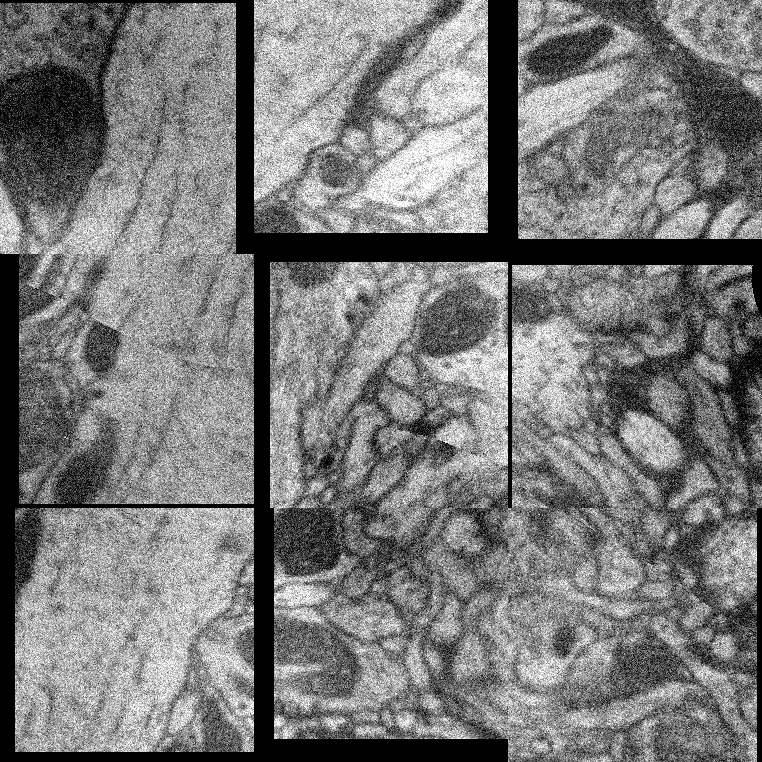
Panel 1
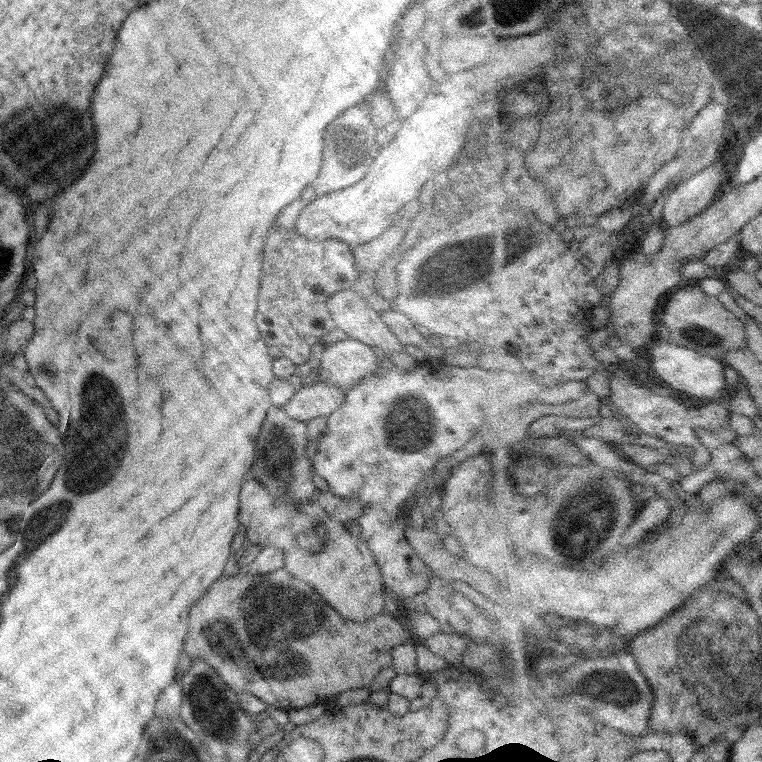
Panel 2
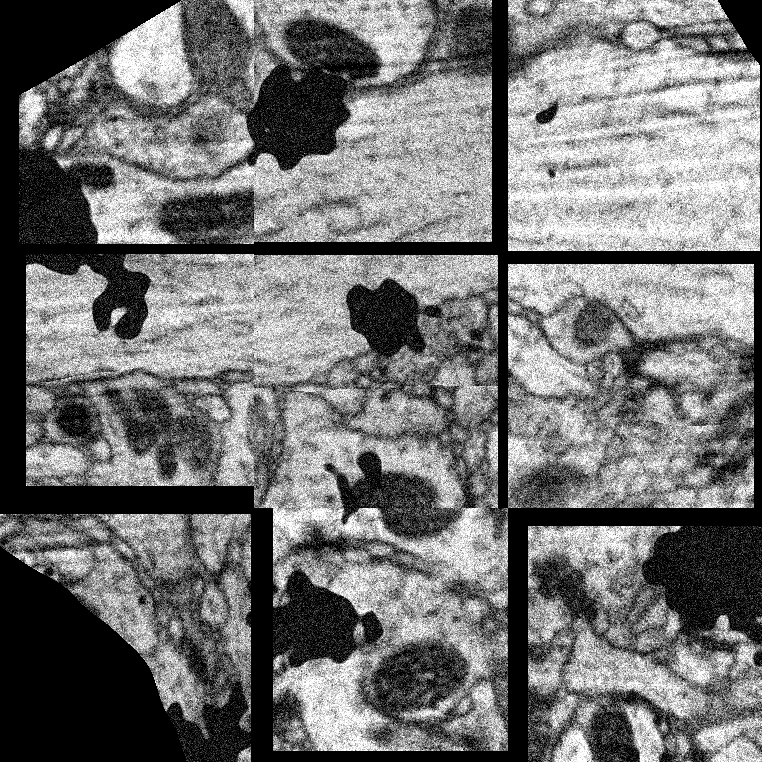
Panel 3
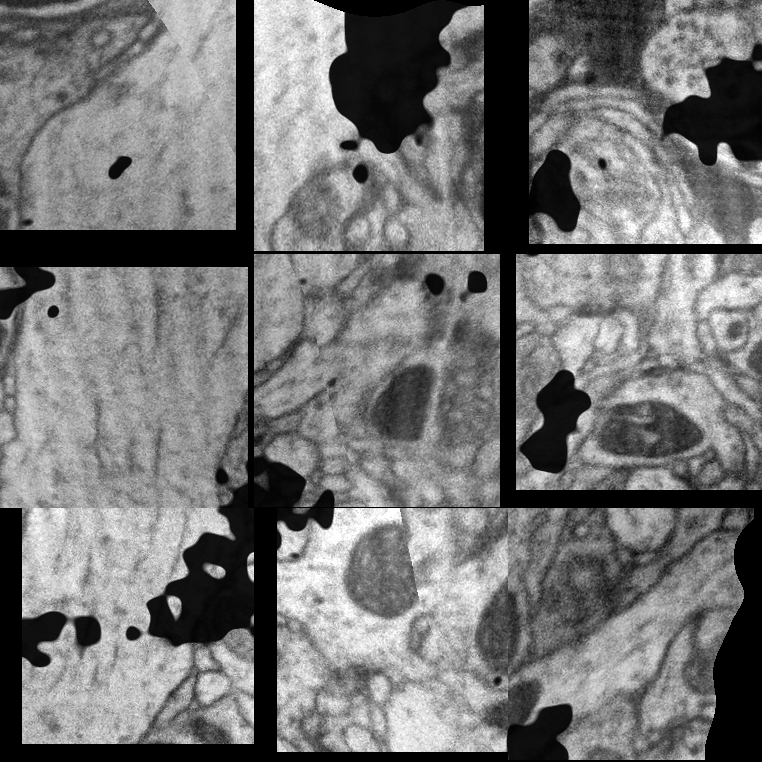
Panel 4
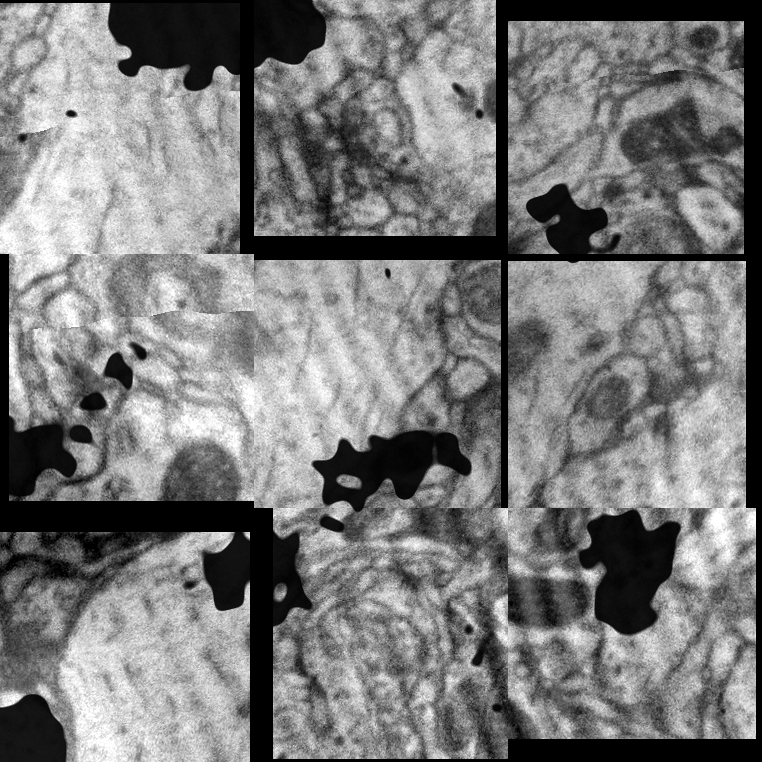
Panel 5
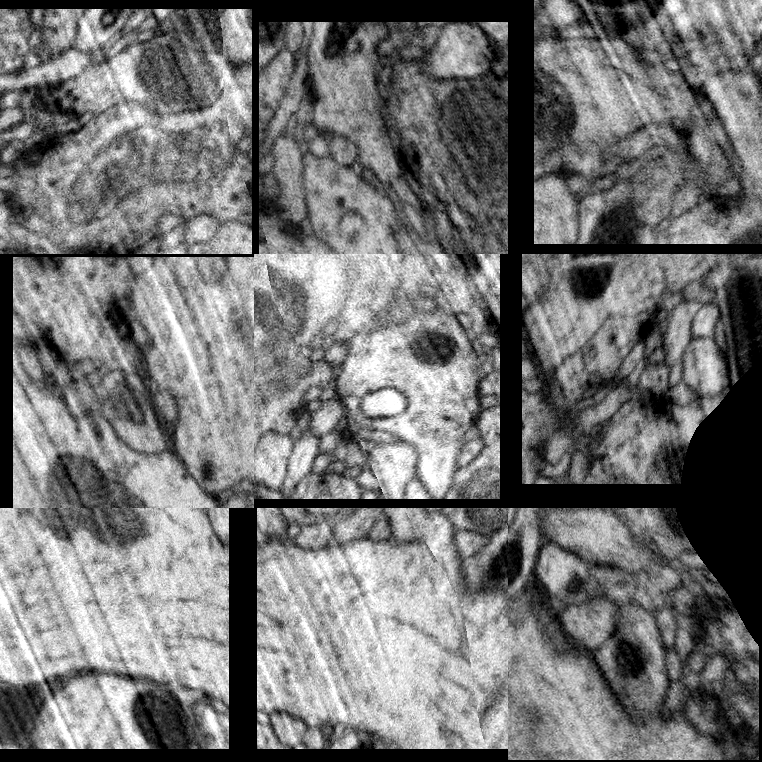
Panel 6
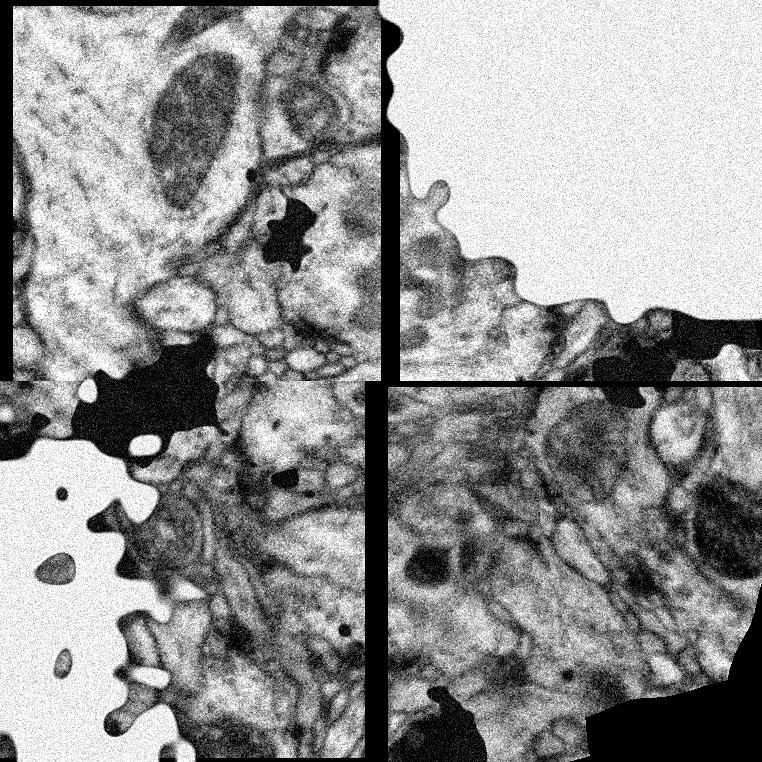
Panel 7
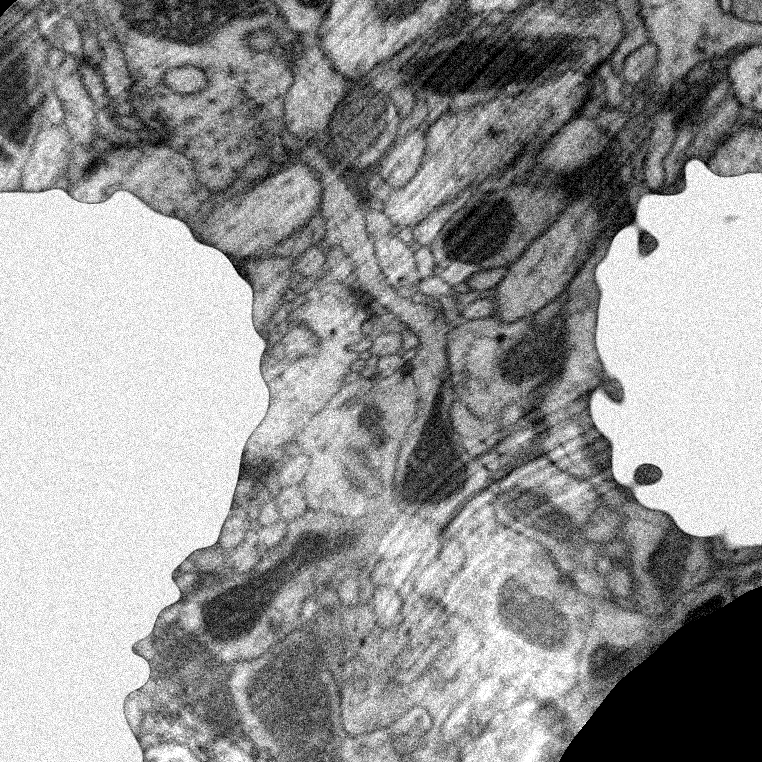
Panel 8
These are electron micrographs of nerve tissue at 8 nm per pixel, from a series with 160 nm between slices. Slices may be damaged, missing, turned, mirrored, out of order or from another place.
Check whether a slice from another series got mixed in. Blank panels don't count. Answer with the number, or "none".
none

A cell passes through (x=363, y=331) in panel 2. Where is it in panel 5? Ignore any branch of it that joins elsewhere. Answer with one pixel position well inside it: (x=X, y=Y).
(x=70, y=315)

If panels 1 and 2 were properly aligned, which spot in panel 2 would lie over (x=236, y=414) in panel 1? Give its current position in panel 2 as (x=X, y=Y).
(x=193, y=342)

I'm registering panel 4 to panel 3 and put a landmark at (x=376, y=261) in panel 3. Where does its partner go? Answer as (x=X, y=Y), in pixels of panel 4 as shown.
(x=157, y=463)

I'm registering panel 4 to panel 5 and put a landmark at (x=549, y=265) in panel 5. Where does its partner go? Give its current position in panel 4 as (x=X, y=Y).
(x=275, y=39)

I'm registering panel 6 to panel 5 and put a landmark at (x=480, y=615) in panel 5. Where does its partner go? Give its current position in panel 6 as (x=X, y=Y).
(x=95, y=69)

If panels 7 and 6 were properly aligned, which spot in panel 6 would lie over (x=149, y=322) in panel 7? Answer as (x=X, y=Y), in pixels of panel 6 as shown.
(x=281, y=578)

